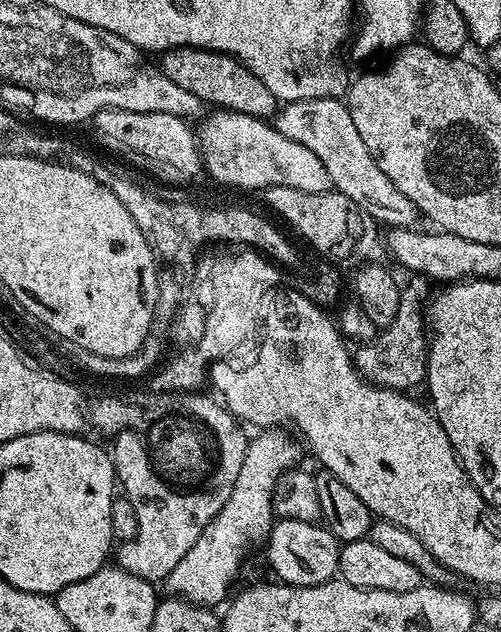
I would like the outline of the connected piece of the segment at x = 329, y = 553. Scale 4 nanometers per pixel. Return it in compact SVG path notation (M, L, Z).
M294 517L274 520L267 534L265 553L269 556L269 565L278 582L287 585L321 585L338 576L341 545L336 535L324 524L300 521Z

